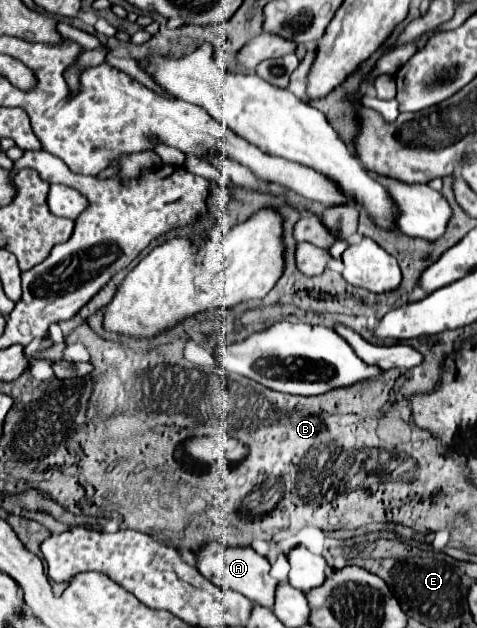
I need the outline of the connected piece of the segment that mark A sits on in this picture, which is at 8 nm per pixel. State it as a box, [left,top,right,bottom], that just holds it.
[196,542,278,608]

